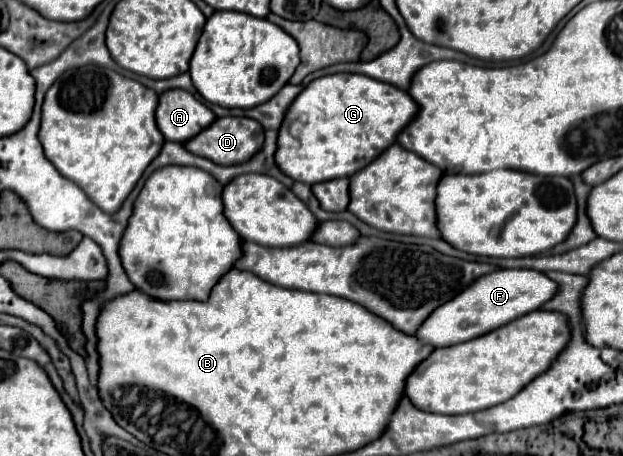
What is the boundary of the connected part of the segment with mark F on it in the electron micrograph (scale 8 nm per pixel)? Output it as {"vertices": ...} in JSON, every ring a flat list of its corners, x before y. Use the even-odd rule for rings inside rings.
{"vertices":[[532,269,492,271,476,279,476,283,472,283,472,287,466,287,460,295,456,295,456,299,450,299,448,303,444,303,444,307,432,311,432,315,428,315,428,319,416,331,416,337,432,347,448,347,470,341,510,323,520,315,540,309,540,305,552,297,552,291,556,291,556,283,552,283,544,273]]}

